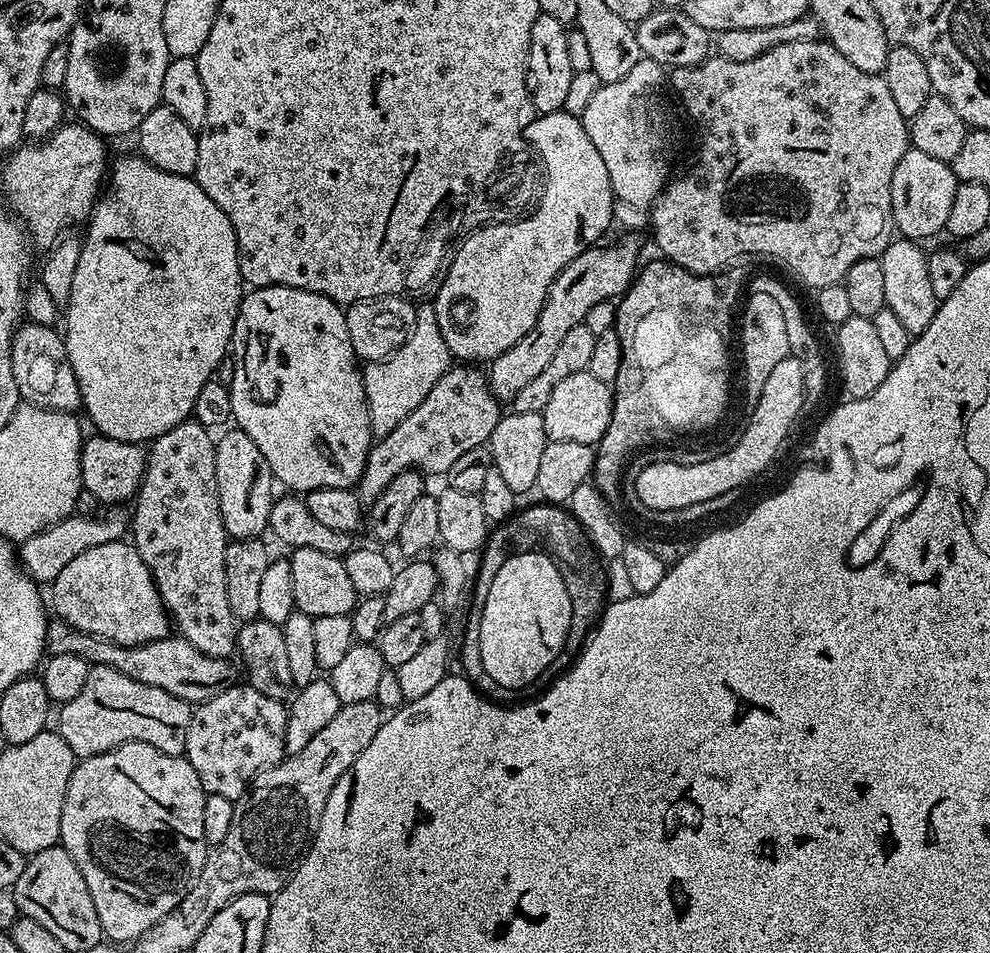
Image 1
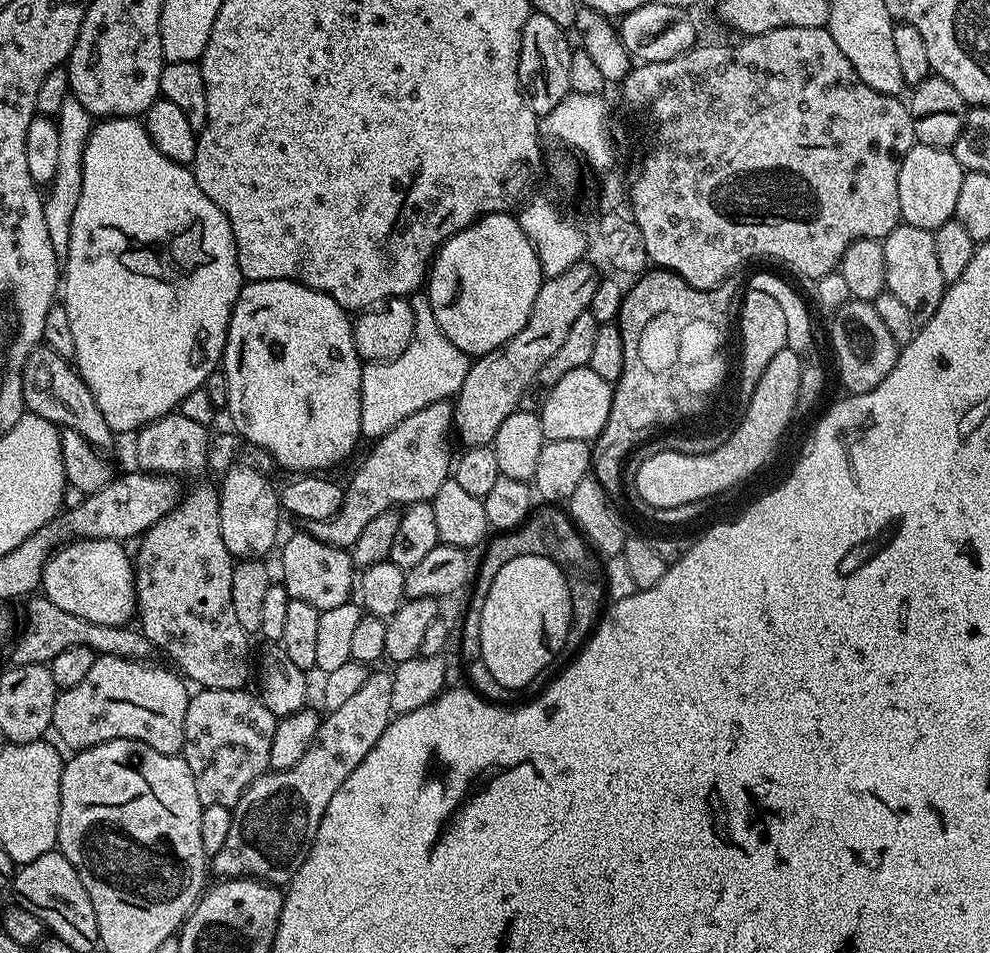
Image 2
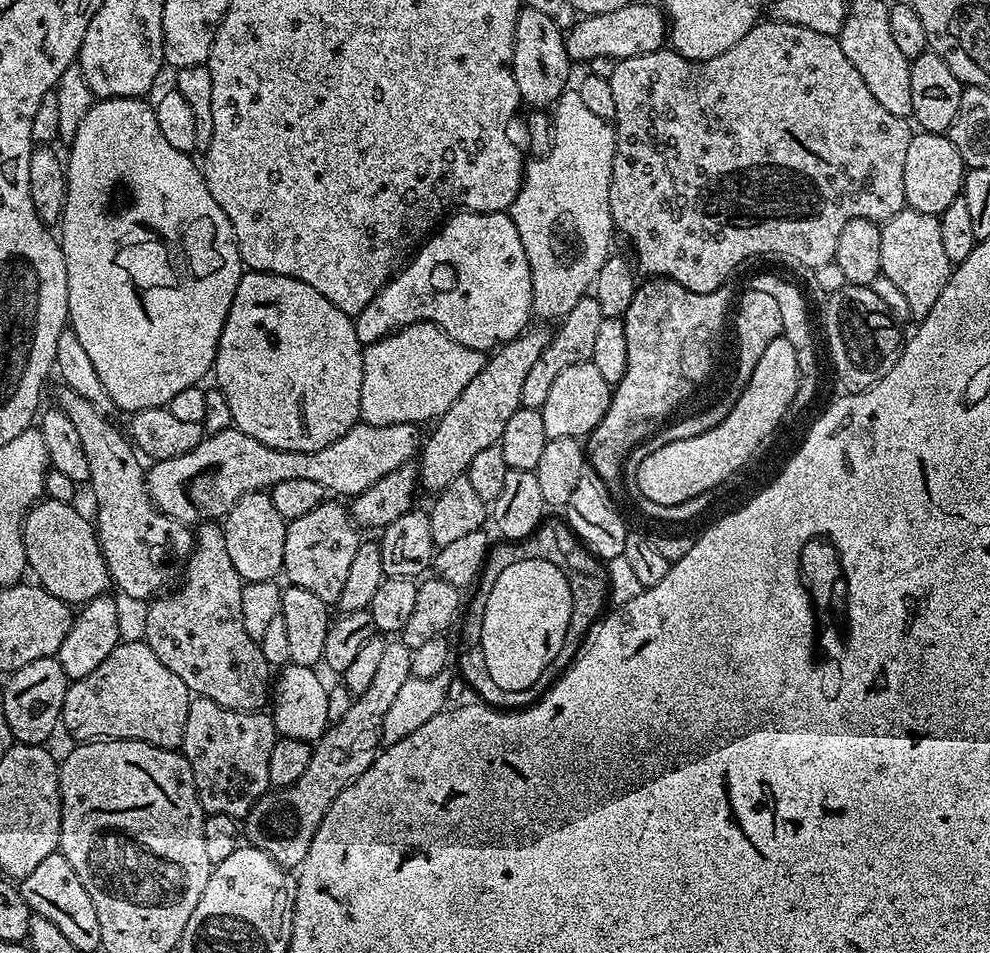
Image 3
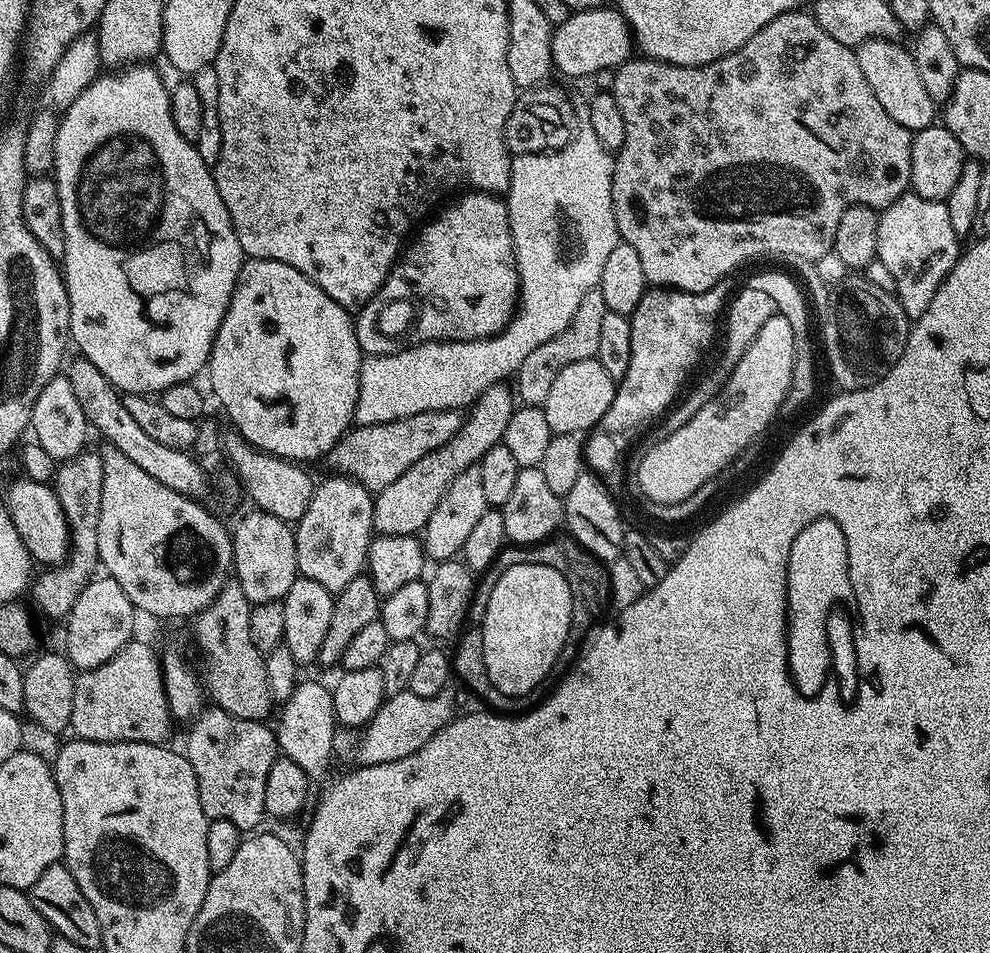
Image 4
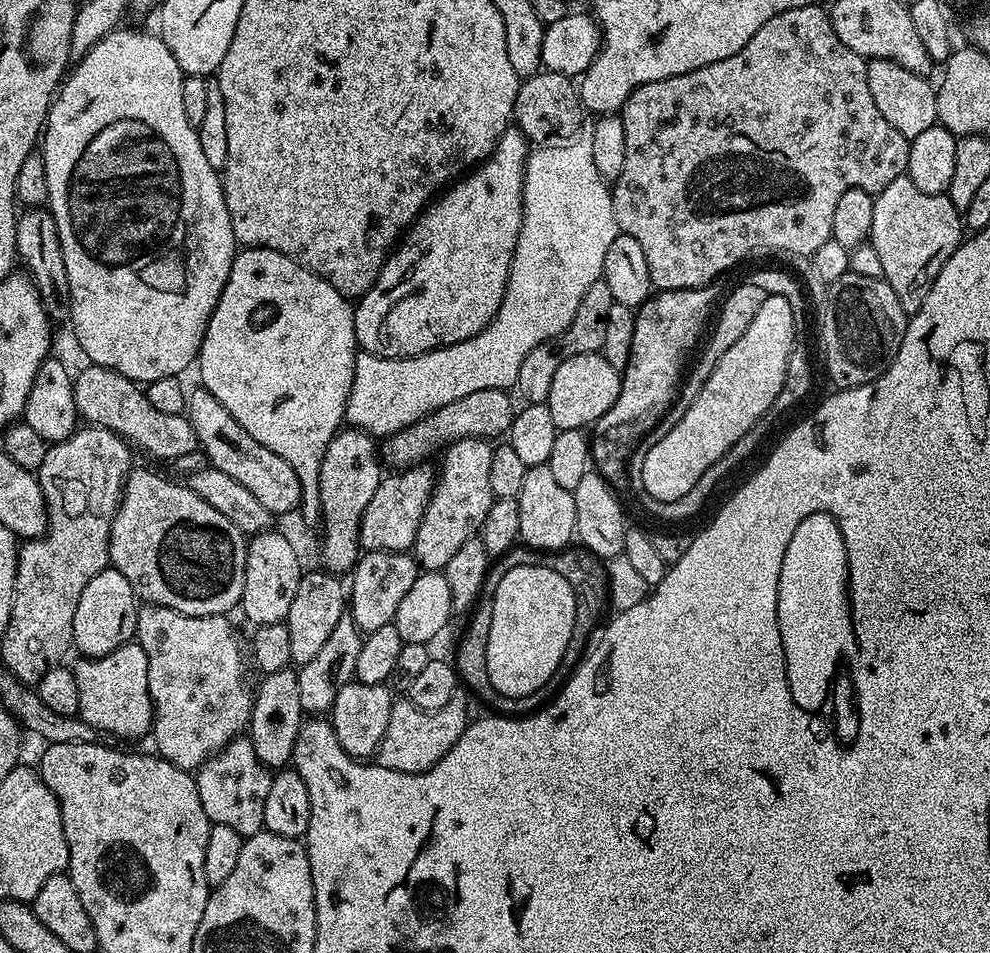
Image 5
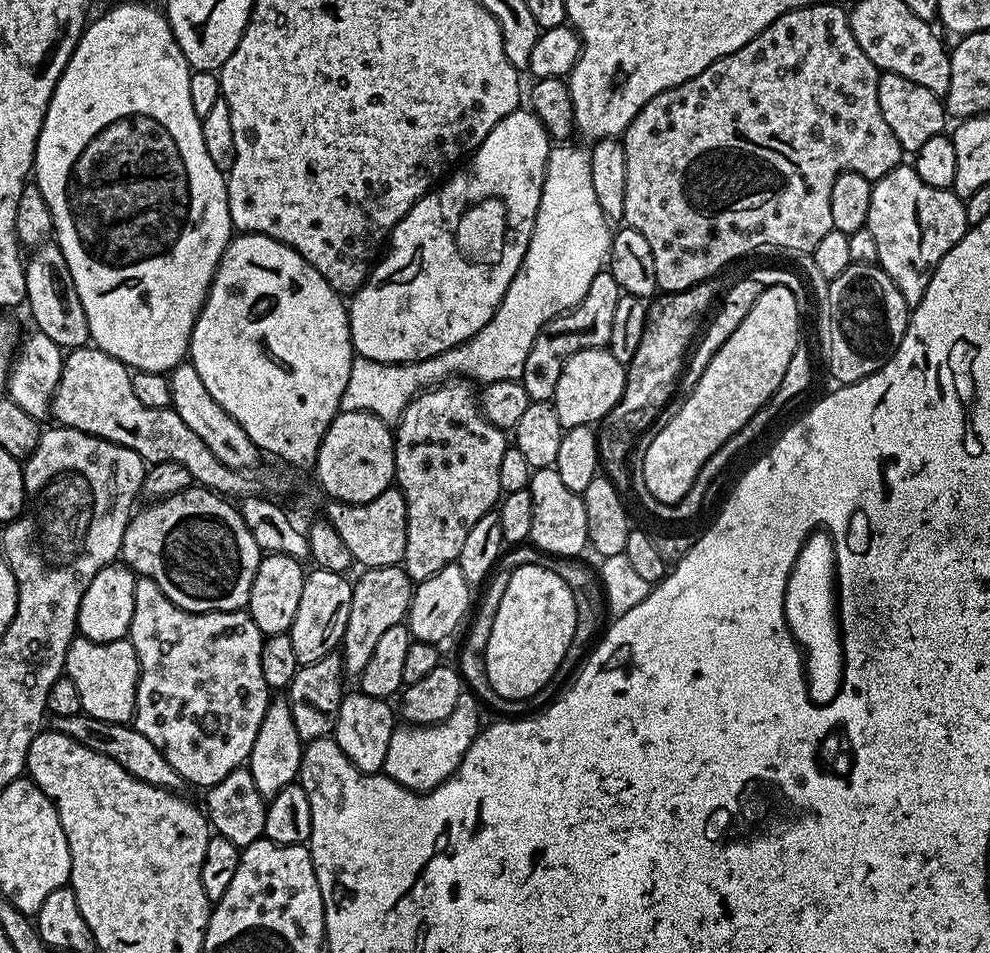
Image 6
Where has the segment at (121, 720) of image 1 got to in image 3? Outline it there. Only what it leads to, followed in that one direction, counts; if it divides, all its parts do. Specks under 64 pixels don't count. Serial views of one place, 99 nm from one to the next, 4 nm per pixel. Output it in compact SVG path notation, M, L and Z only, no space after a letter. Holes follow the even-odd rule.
M143 639L127 640L117 644L110 658L106 658L106 662L102 662L102 666L95 668L91 674L86 674L86 678L69 683L60 711L60 724L76 742L137 740L159 748L179 749L184 742L186 714L190 710L193 697L186 683L169 667L158 662L154 650L150 650L150 646L144 643Z

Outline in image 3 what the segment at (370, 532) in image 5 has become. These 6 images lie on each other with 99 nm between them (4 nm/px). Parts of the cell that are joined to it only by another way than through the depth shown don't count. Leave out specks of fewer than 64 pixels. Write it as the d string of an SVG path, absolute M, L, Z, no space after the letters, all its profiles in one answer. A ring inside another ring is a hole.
M529 327L520 335L501 344L485 359L482 370L476 375L470 386L466 386L466 390L462 390L462 394L458 394L458 398L450 406L450 410L446 410L444 415L435 421L432 433L428 436L428 441L423 441L422 451L419 453L420 464L418 463L418 480L424 488L431 494L439 494L445 486L450 482L454 482L454 478L465 475L467 473L470 462L474 462L474 458L481 450L486 450L486 446L494 446L500 443L502 438L502 430L506 430L506 422L510 422L510 417L518 411L520 399L522 398L522 385L526 378L527 372L532 369L534 362L538 362L538 354L542 354L542 350L546 350L550 339L549 329Z

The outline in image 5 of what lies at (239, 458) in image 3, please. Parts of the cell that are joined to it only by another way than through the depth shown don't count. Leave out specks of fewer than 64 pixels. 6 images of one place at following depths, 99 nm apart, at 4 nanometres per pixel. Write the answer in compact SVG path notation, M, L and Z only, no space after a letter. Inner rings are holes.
M503 388L478 390L475 394L466 394L458 402L450 402L428 416L423 416L418 422L398 430L387 437L382 444L382 460L385 465L393 464L396 470L411 468L429 459L431 452L439 453L456 440L482 440L507 437L510 426L518 411L517 405L512 405L509 393Z

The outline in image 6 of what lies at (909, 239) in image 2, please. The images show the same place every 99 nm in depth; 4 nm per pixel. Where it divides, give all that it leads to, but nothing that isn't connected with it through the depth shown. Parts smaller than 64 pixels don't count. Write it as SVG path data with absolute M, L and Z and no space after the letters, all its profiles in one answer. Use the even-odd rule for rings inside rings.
M901 162L894 170L890 170L890 174L873 183L866 226L870 234L874 234L874 243L878 245L876 263L890 278L890 282L898 286L898 294L902 294L902 298L906 298L910 306L922 302L922 294L926 294L926 286L930 286L930 278L938 264L970 231L964 200L951 188L926 186L926 182L918 178L915 167L908 162Z

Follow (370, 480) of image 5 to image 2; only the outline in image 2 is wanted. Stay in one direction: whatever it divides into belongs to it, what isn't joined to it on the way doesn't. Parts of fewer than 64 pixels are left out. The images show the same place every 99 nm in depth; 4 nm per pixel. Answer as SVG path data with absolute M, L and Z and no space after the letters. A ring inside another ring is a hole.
M311 531L296 532L279 549L280 576L289 597L298 602L310 602L319 612L334 610L334 606L349 603L354 592L354 565L351 551L327 544Z

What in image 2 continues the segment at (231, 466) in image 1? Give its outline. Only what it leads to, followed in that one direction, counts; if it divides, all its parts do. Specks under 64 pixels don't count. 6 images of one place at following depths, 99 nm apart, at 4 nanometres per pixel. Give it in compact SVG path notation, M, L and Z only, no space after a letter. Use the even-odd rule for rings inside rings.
M234 466L225 473L224 486L218 499L222 542L226 542L228 553L241 562L264 558L272 547L277 547L276 535L280 532L282 509L277 485L272 485L262 473L252 468L240 467Z

